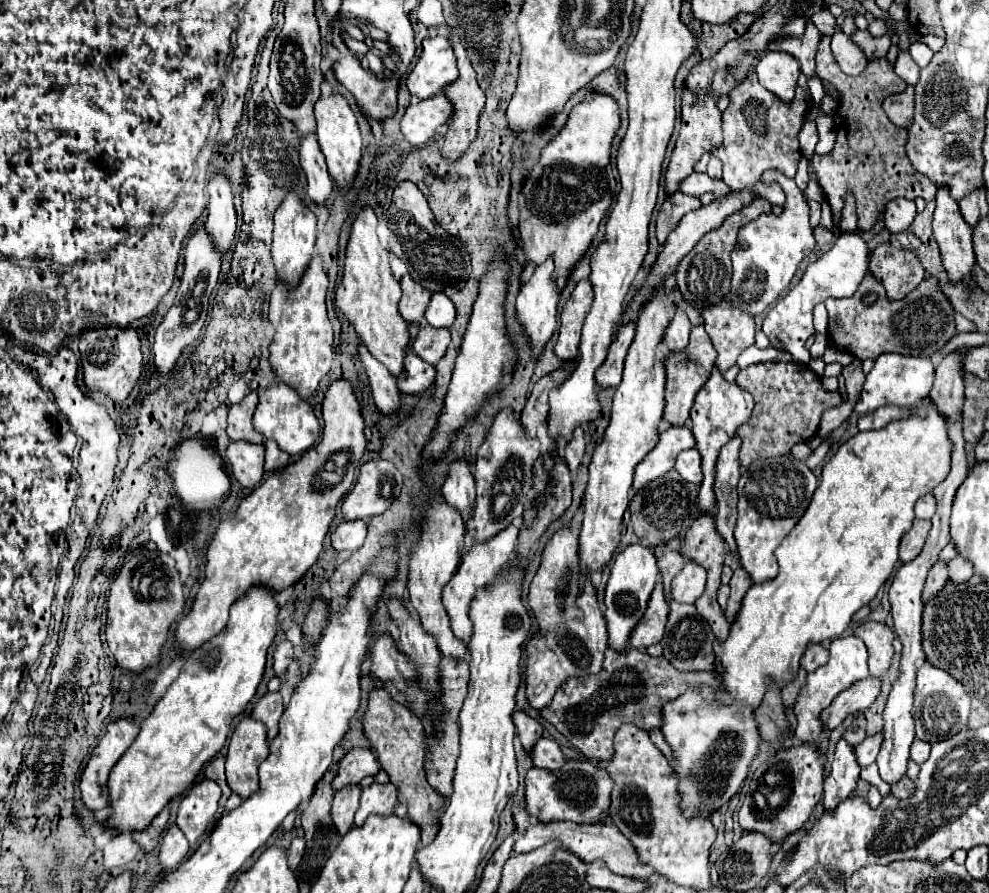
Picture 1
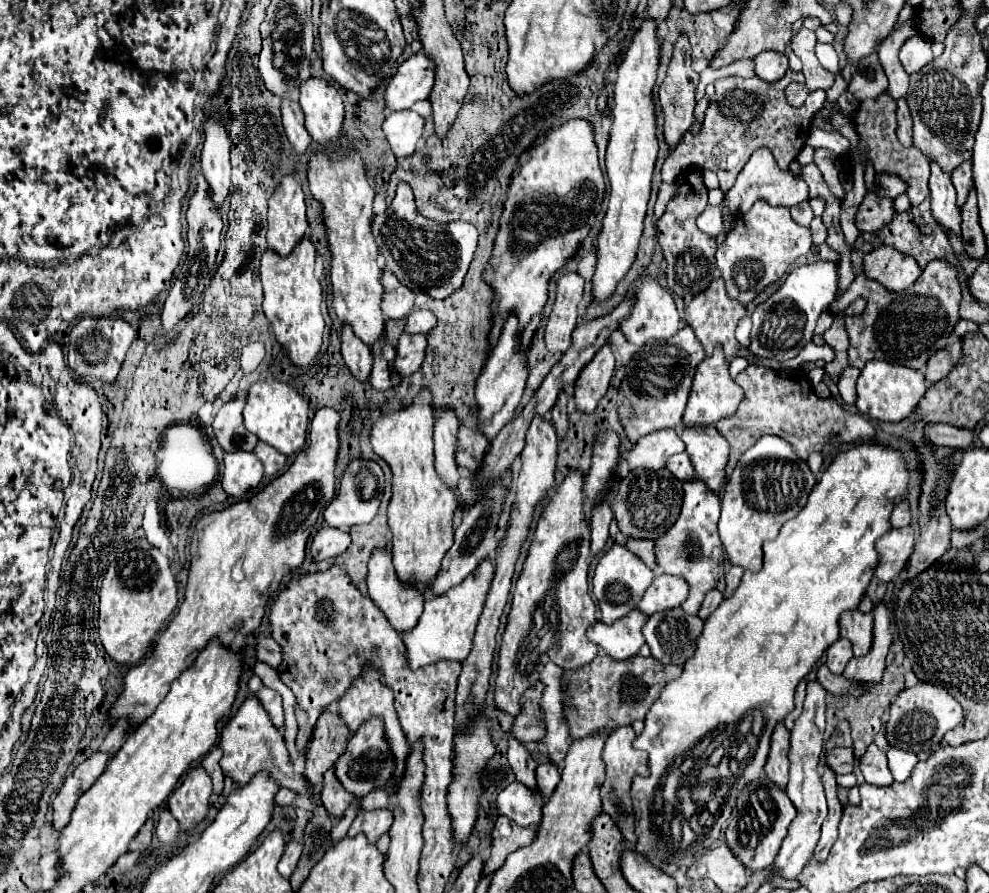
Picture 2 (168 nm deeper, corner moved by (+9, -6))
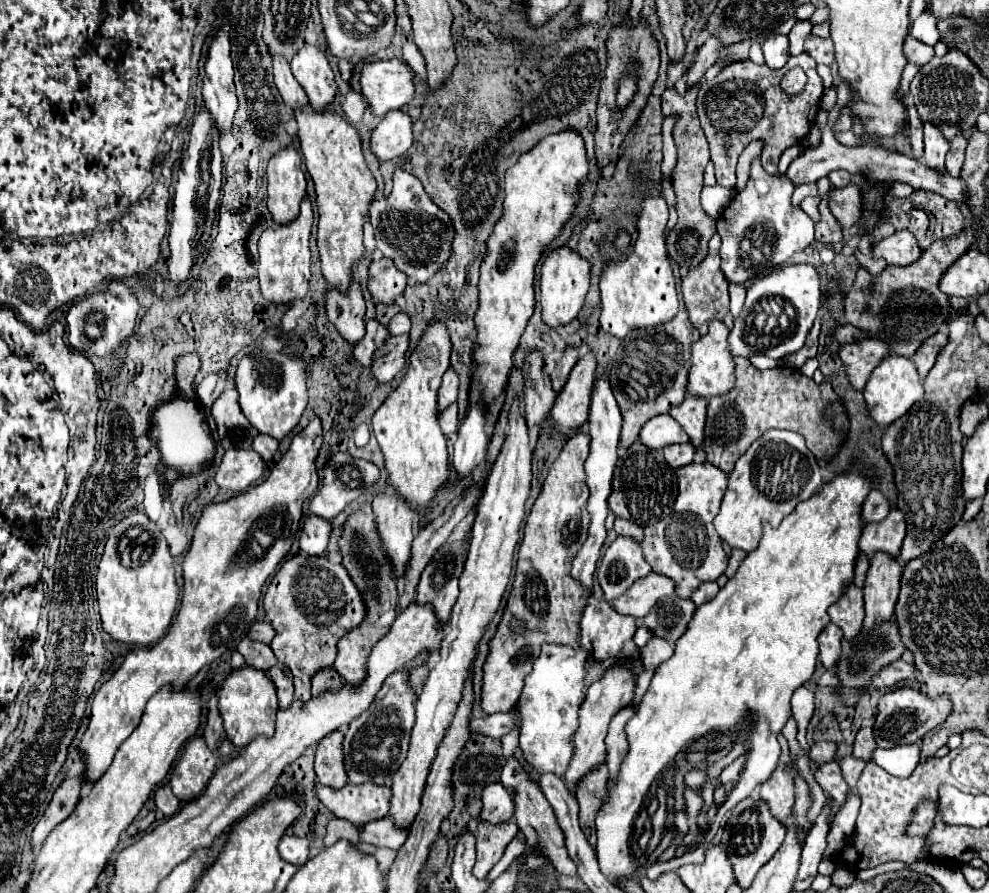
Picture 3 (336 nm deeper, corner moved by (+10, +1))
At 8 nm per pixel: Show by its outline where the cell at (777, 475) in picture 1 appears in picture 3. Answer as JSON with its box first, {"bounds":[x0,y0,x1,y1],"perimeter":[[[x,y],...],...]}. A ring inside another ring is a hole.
{"bounds":[714,430,822,552],"perimeter":[[[768,430],[760,440],[756,440],[746,454],[742,454],[734,466],[734,470],[728,476],[728,490],[722,500],[720,512],[714,518],[714,526],[720,534],[720,538],[730,544],[732,548],[740,548],[744,552],[752,552],[758,548],[758,542],[762,538],[762,524],[768,522],[772,528],[776,528],[786,514],[790,514],[798,502],[808,500],[818,492],[822,486],[822,472],[820,466],[806,448],[806,442],[802,440],[800,434],[790,432],[790,430]]]}

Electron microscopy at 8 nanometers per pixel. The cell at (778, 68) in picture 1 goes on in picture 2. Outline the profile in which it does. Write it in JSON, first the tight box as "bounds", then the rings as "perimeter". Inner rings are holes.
{"bounds":[753,51,789,83],"perimeter":[[[763,51],[753,61],[755,61],[755,75],[767,83],[779,81],[785,75],[785,71],[789,69],[787,57],[783,53],[775,53],[775,51]]]}

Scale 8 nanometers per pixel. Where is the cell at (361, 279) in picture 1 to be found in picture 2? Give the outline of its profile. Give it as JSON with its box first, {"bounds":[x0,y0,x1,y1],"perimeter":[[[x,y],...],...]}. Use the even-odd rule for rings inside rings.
{"bounds":[309,151,385,347],"perimeter":[[[351,151],[345,157],[329,157],[317,153],[309,159],[309,187],[317,201],[323,203],[327,239],[331,249],[331,283],[333,283],[333,309],[341,323],[351,325],[353,333],[369,347],[385,335],[385,317],[381,311],[383,283],[381,269],[377,267],[377,245],[371,235],[371,205],[375,191],[369,185],[361,157]]]}

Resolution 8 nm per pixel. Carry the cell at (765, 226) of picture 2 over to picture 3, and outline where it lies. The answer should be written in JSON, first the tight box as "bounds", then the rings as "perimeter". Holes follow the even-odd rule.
{"bounds":[718,158,814,284],"perimeter":[[[760,158],[752,162],[746,188],[736,192],[718,218],[718,236],[722,238],[720,266],[730,282],[744,284],[764,270],[784,264],[794,252],[804,250],[814,240],[814,222],[800,206],[792,204],[792,192],[794,184],[790,178],[784,174],[768,174],[762,168]]]}

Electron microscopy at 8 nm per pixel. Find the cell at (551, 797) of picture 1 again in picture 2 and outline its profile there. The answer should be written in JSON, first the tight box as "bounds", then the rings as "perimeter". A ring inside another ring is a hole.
{"bounds":[497,781,543,827],"perimeter":[[[515,781],[507,785],[497,797],[499,815],[507,815],[521,827],[539,825],[543,821],[543,795],[537,789],[527,789],[527,785]]]}

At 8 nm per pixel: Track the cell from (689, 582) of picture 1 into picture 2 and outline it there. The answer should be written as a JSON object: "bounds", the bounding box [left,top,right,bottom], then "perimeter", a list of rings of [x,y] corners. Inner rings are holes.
{"bounds":[639,575,687,615],"perimeter":[[[659,575],[653,579],[649,589],[645,591],[643,599],[639,601],[639,609],[647,615],[653,615],[663,609],[675,609],[681,607],[681,603],[687,599],[687,581],[683,577],[673,577],[673,575]]]}

